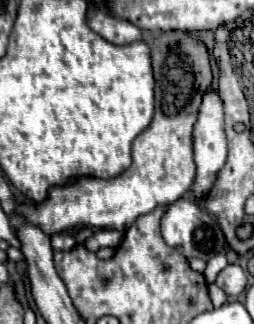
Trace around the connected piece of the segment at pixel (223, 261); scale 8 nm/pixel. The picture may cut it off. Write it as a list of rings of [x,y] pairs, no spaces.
[[[223,253],[214,254],[210,260],[208,260],[206,269],[204,271],[204,276],[207,283],[213,283],[216,280],[216,276],[228,265],[226,256]]]

